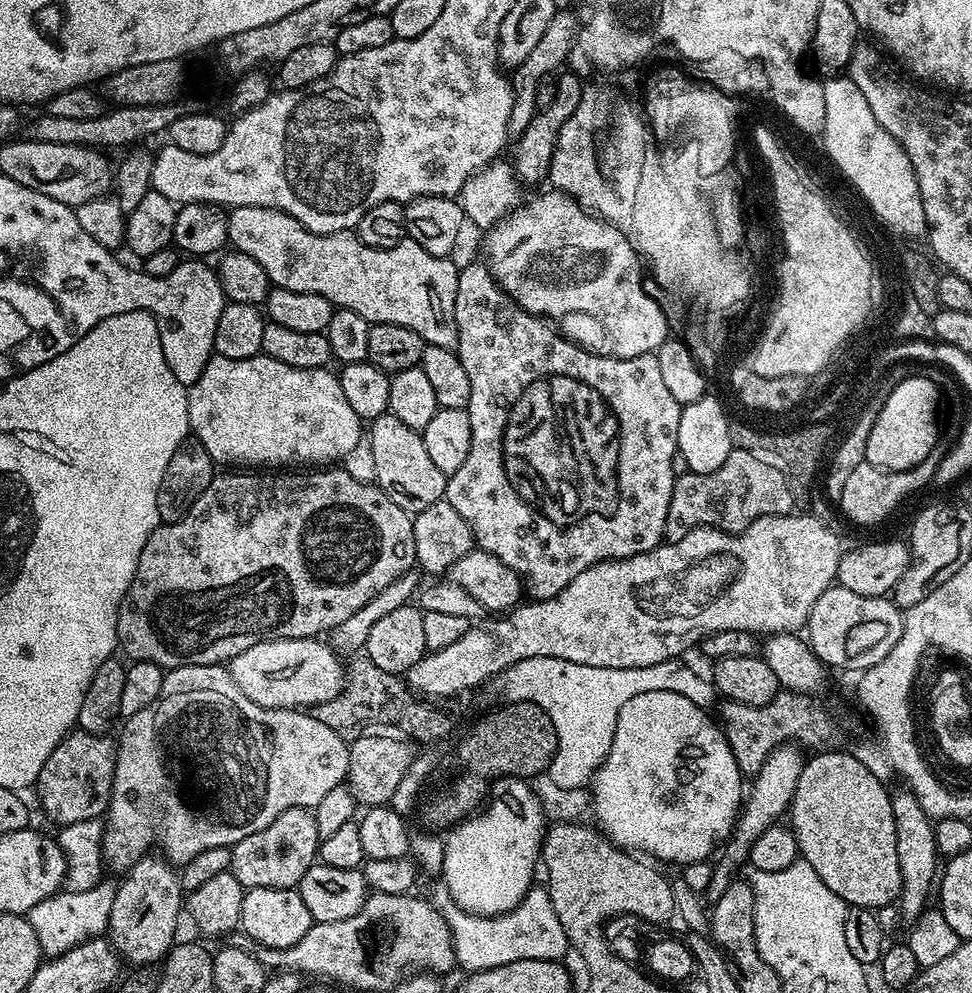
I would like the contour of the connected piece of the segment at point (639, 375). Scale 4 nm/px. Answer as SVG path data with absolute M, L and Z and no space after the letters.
M487 263L468 264L465 268L461 267L458 271L458 294L454 298L454 318L458 322L458 342L455 351L460 357L462 366L466 369L466 378L470 378L470 402L466 409L470 418L470 454L466 454L466 462L462 462L462 466L458 466L458 470L454 470L454 474L448 477L448 488L444 492L444 499L450 502L450 506L454 506L454 510L458 510L458 514L462 514L462 518L470 526L472 531L472 539L475 547L481 548L484 552L494 554L506 566L510 566L521 577L533 580L536 584L549 584L553 593L561 592L574 578L578 578L578 574L582 574L582 570L586 570L590 566L600 564L604 560L621 560L627 556L634 554L642 554L648 552L652 548L656 548L664 540L664 527L666 526L666 514L670 510L670 498L672 491L676 485L676 474L671 470L671 459L676 451L676 439L678 438L678 422L680 421L680 410L682 405L674 402L674 397L670 395L670 390L665 385L662 373L658 367L658 358L655 352L647 352L646 354L638 354L634 358L626 358L620 360L611 354L603 354L604 356L591 356L584 348L579 348L576 344L571 344L568 340L563 340L554 329L551 328L547 319L535 316L532 312L519 308L508 295L500 289L500 284L488 269Z

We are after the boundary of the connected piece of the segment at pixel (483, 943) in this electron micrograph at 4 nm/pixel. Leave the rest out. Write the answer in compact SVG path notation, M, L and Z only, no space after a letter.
M439 886L430 895L430 903L440 914L441 920L448 925L448 934L452 938L452 953L456 956L456 963L465 973L485 972L498 966L506 966L510 962L523 960L552 960L563 961L564 955L570 952L568 935L562 930L562 922L558 922L558 914L554 914L554 906L548 897L547 887L533 886L524 895L524 900L514 910L503 912L500 916L475 916L462 911L452 900L447 887Z

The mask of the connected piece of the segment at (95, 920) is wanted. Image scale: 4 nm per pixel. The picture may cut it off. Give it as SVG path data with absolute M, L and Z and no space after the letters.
M104 878L96 887L82 893L61 890L56 895L38 902L38 906L34 906L26 913L26 919L38 934L41 953L48 958L60 956L82 942L103 937L108 930L110 906L114 906L115 893L116 884Z

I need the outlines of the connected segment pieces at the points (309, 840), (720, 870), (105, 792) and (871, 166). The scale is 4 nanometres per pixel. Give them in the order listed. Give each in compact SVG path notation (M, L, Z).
M291 808L270 826L233 844L231 871L245 890L250 888L296 888L306 870L317 863L320 835L315 815L307 808Z
M792 742L776 748L774 754L770 754L770 758L762 766L760 773L751 781L752 797L749 800L747 797L743 801L742 811L737 819L736 826L719 853L719 856L721 855L720 861L715 861L710 886L706 886L706 890L702 894L703 899L709 905L716 904L718 898L722 898L722 893L726 891L726 886L730 886L730 882L737 879L736 868L749 863L748 855L754 846L754 842L758 842L758 834L762 834L762 830L766 830L771 824L777 823L781 819L780 815L783 812L785 815L791 809L794 790L798 786L798 778L802 774L806 759L805 753L802 754L799 750L801 751Z
M73 730L67 736L62 738L62 742L58 742L58 746L54 746L54 754L50 754L50 758L46 758L46 766L42 766L42 774L38 774L34 785L34 793L40 799L40 804L44 807L44 812L52 820L57 820L57 825L63 826L76 822L86 822L88 819L100 818L108 811L108 803L112 797L112 787L114 786L114 772L116 770L116 744L108 741L107 735L98 732L81 732Z
M836 74L823 81L826 94L826 122L822 139L823 151L836 155L842 167L860 183L867 201L876 203L875 214L880 213L890 222L900 227L900 232L915 232L918 238L925 235L928 223L922 210L922 198L910 158L906 150L890 133L882 128L878 118L870 114L862 90L854 86L847 75Z

